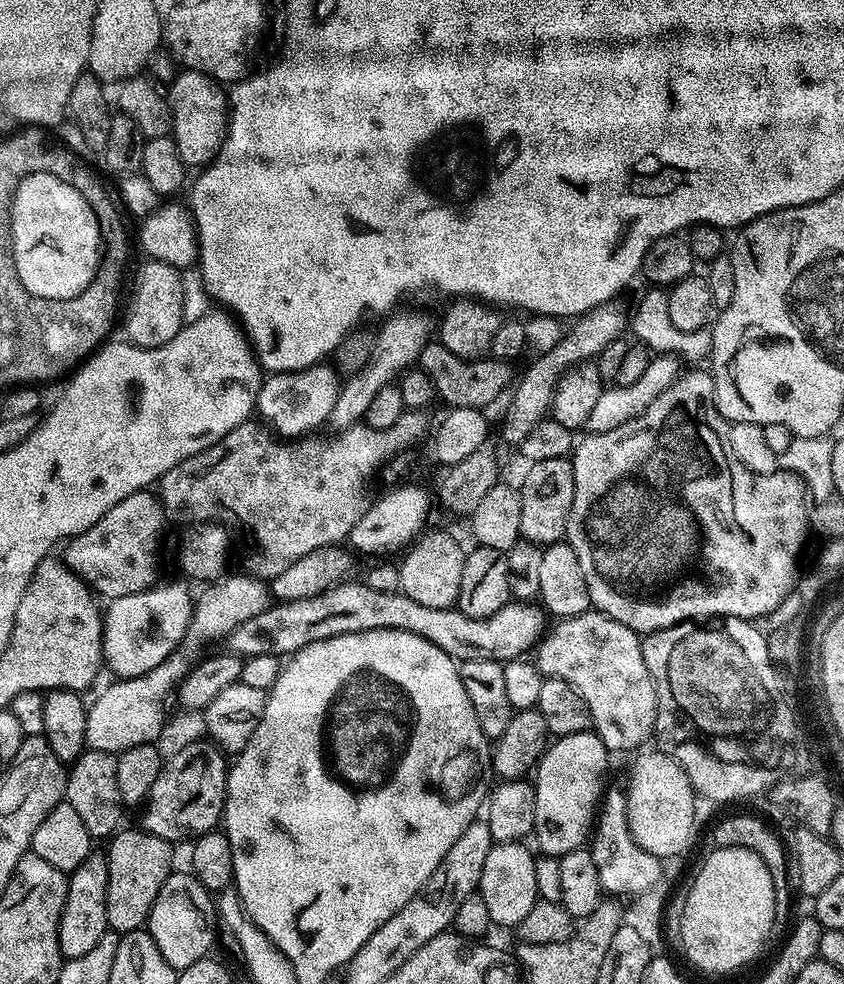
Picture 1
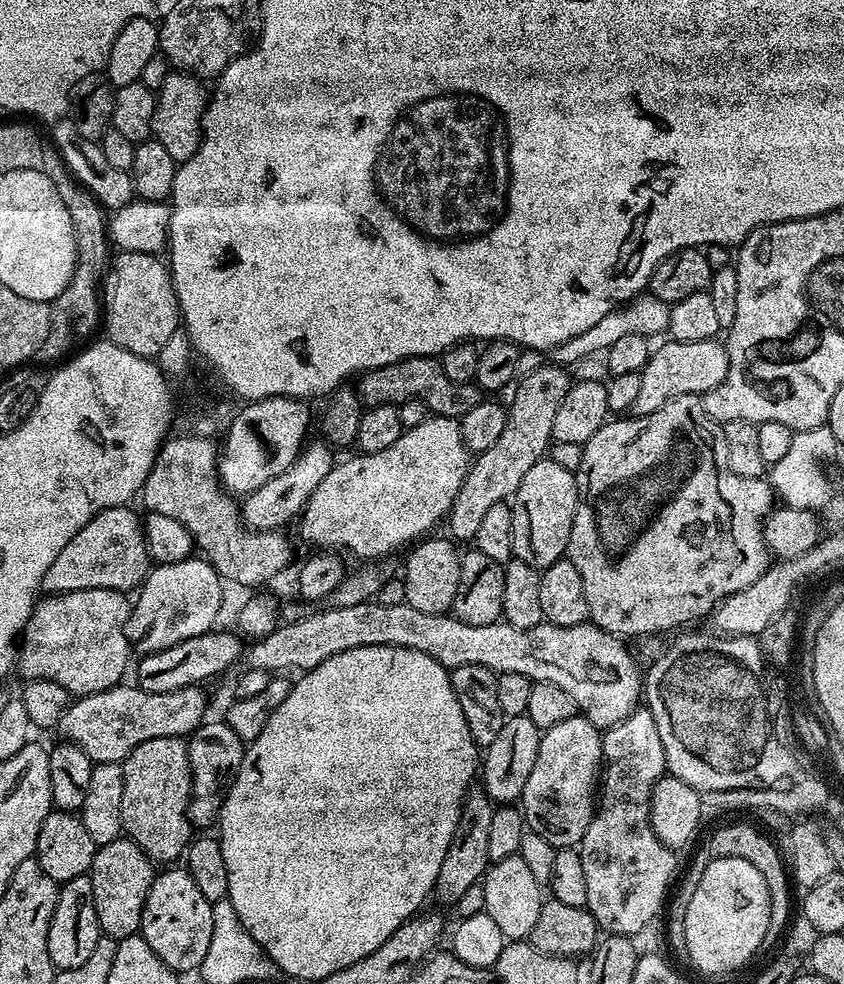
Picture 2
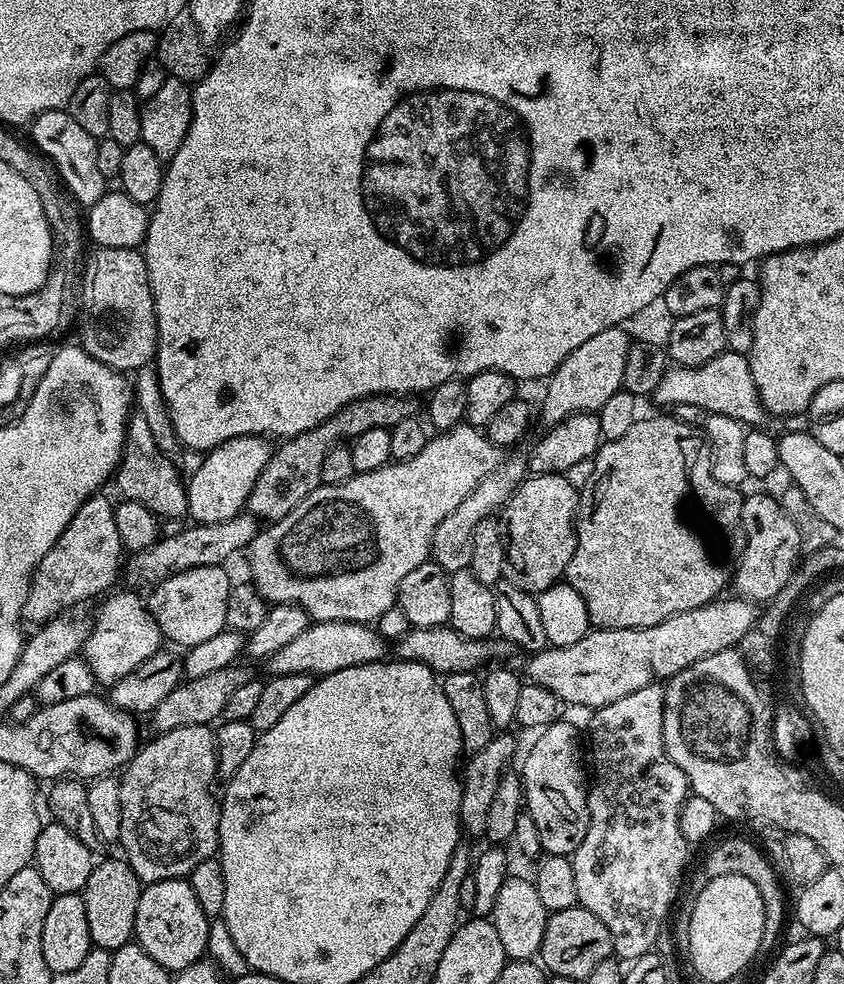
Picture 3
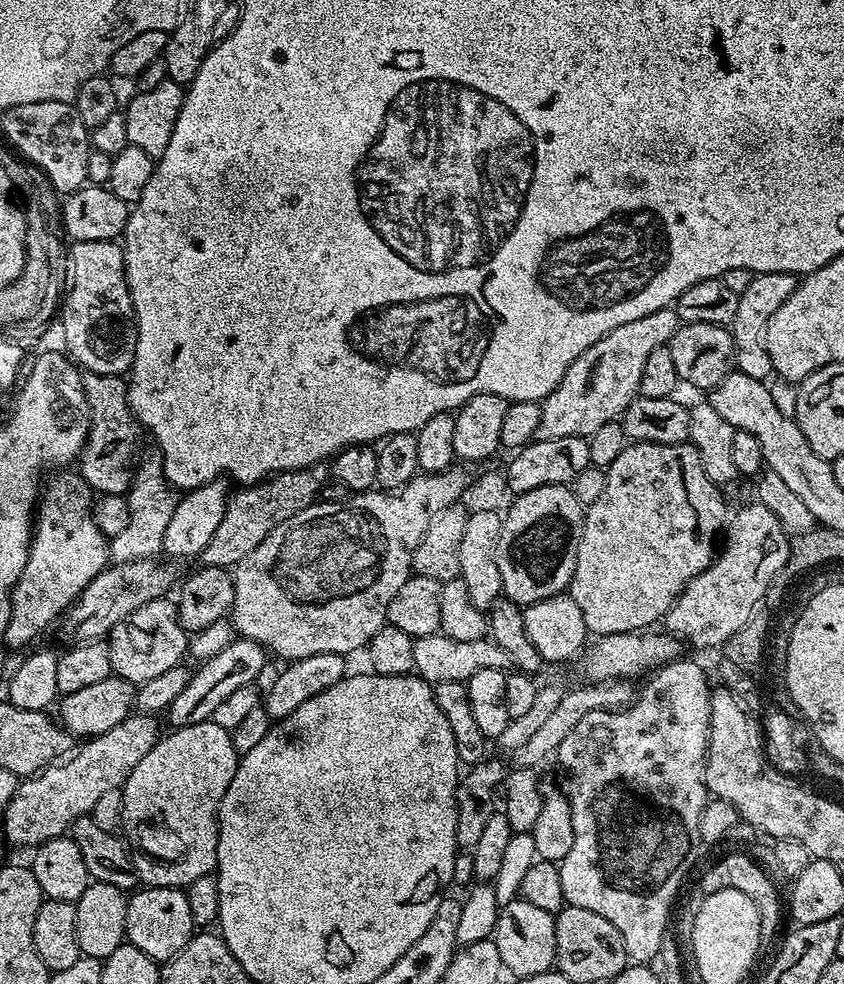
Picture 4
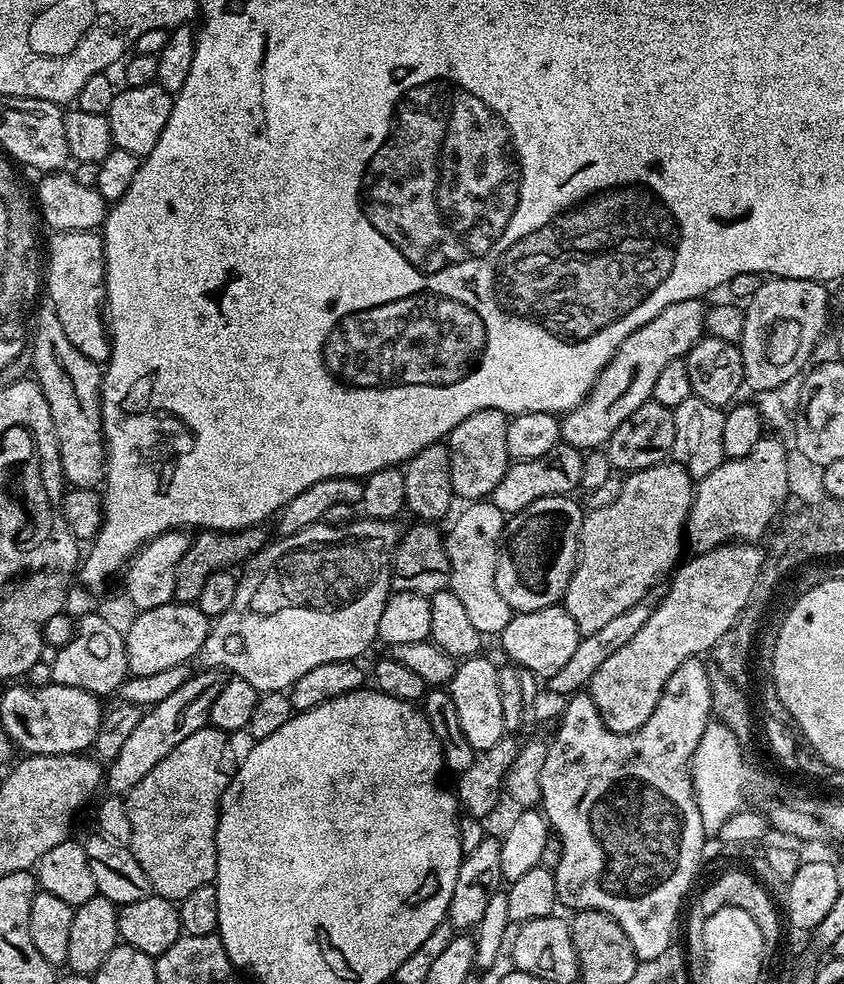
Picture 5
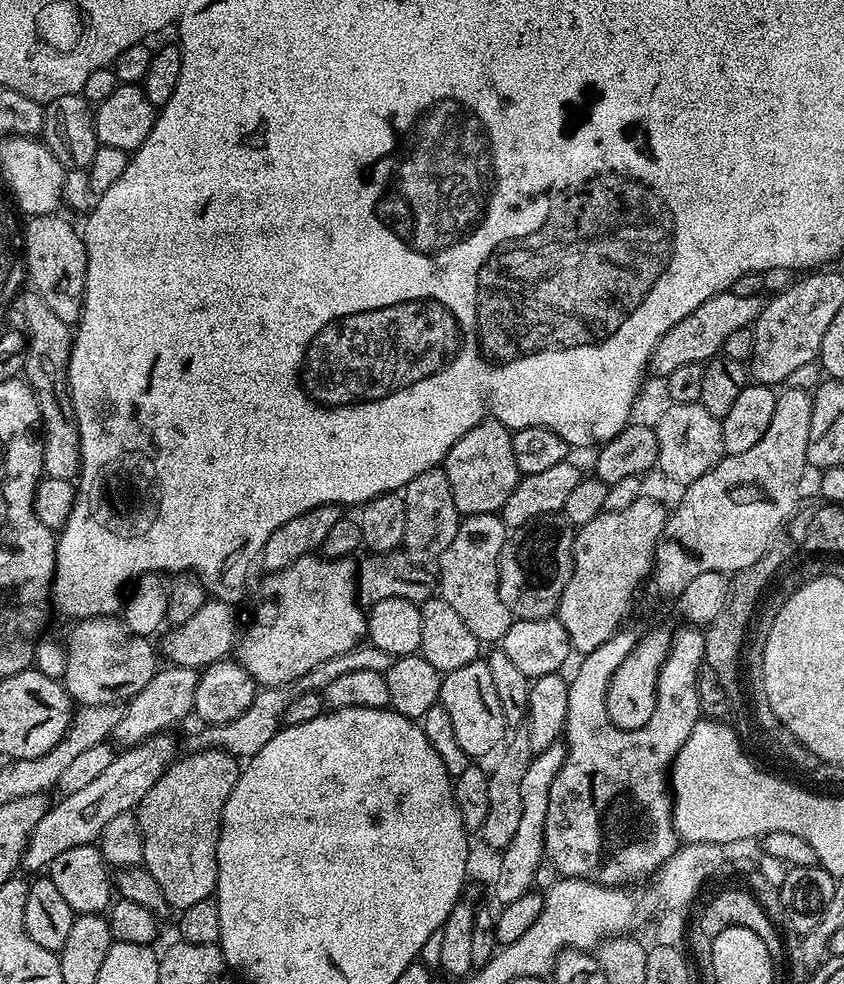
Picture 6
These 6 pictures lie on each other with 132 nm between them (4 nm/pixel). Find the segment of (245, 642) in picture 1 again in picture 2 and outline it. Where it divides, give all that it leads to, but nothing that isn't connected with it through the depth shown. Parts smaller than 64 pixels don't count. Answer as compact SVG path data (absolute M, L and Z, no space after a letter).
M213 630L198 634L194 638L186 638L186 642L178 642L178 646L170 646L166 650L141 655L140 665L136 668L135 687L141 688L144 692L162 694L191 684L203 685L205 683L203 680L218 675L219 672L230 667L235 660L241 659L240 643L242 643L241 637L235 631Z

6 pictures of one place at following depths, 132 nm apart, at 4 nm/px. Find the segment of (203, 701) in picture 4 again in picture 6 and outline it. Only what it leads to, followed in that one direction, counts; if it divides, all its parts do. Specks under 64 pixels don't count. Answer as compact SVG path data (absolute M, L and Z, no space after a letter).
M172 734L152 736L146 742L134 745L124 751L113 755L110 766L106 766L105 772L92 781L82 790L74 790L69 796L61 795L60 801L53 803L46 814L34 826L30 834L28 844L24 847L22 861L23 871L40 874L48 865L63 854L65 850L74 850L74 846L86 846L96 844L100 839L102 830L115 818L117 814L126 814L139 808L142 798L162 778L164 771L177 759L176 740Z

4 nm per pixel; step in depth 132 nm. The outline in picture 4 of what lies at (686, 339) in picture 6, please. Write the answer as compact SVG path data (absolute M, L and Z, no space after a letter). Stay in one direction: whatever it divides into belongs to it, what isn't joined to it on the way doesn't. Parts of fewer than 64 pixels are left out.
M675 307L659 308L654 314L646 314L646 318L634 318L634 322L618 326L618 330L610 330L610 334L598 338L594 346L578 354L578 358L570 362L566 374L562 374L562 382L552 391L550 434L554 438L587 438L594 430L606 426L606 422L620 420L640 391L646 358L650 358L653 350L665 347L681 323Z

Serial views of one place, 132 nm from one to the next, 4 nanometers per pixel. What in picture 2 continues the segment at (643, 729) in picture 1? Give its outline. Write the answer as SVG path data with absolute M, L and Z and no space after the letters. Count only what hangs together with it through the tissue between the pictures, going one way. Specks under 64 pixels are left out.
M367 602L345 608L325 607L325 612L313 611L312 615L297 620L293 624L281 623L267 636L255 641L252 649L245 651L243 663L249 668L257 668L269 674L288 674L291 668L307 670L316 668L326 658L342 654L342 650L354 650L358 646L402 646L410 650L422 650L430 654L442 667L449 670L458 666L486 666L497 674L526 674L534 682L554 682L562 686L570 698L574 698L577 709L595 728L607 730L627 718L641 703L642 689L646 683L642 668L636 665L632 652L625 641L598 627L597 624L585 622L578 626L558 626L541 622L530 630L518 630L507 622L497 622L490 626L466 626L466 622L456 619L452 614L422 614L409 604L382 606L379 602Z

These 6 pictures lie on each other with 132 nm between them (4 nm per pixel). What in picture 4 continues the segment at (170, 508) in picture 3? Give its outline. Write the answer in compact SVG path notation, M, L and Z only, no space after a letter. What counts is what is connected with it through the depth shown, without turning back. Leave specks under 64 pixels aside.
M84 372L84 397L88 403L88 440L78 457L78 471L93 493L101 496L124 496L131 486L141 455L142 429L128 405L128 386L124 376L100 376Z

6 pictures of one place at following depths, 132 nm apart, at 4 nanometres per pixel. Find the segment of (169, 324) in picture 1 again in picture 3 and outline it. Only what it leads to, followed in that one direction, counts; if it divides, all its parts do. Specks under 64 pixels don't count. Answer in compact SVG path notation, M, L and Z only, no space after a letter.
M96 248L93 253L90 260L92 258L96 265L84 284L84 301L80 304L79 347L107 368L114 368L121 374L135 373L137 369L153 363L157 349L154 294L150 290L143 251L140 248Z

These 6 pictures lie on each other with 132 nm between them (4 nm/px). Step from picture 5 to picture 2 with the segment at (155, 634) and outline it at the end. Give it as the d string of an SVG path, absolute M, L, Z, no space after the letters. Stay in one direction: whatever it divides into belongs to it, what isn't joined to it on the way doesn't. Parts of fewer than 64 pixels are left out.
M83 588L73 592L48 594L45 597L32 609L32 616L24 625L23 643L18 648L18 668L20 664L24 678L58 682L58 686L76 698L115 688L125 679L124 671L128 668L130 645L126 625L130 611L129 597L123 592L105 588Z

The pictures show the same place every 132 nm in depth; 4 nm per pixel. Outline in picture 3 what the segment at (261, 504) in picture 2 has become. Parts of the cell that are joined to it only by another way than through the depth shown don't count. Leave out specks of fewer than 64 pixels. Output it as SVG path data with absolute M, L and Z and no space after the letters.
M243 512L240 513L239 515L235 516L232 519L228 519L226 522L220 522L220 523L212 523L212 524L192 524L190 525L190 528L186 528L180 532L176 532L166 538L161 537L160 539L157 539L156 543L152 544L150 547L147 548L146 551L142 551L142 552L137 552L135 553L129 560L131 560L129 566L127 563L126 566L126 574L128 572L129 576L132 578L140 578L144 583L148 584L147 586L154 586L156 584L158 584L159 582L161 582L162 580L164 580L166 577L171 576L172 573L174 573L175 571L180 571L182 569L190 569L190 568L197 568L198 566L202 566L202 565L223 565L226 561L226 559L228 559L230 556L234 555L235 552L240 551L240 553L242 551L245 551L247 549L247 547L252 543L252 540L254 537L256 537L257 533L260 531L260 526L259 523L257 522L256 518L254 516L252 516L251 513L248 512Z

